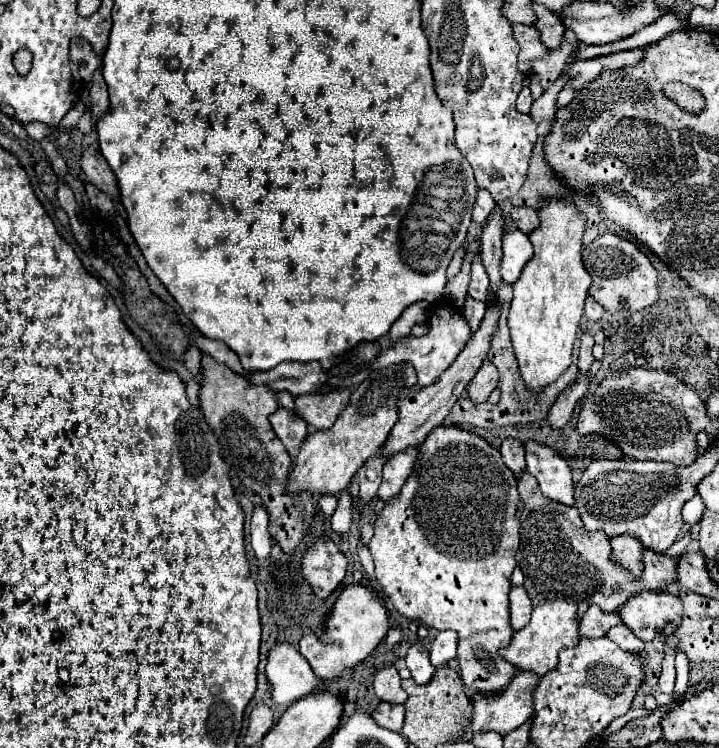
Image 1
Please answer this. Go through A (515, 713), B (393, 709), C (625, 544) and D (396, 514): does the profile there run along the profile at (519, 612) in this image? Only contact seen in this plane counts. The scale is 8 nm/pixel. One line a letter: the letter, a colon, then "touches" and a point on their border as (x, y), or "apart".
A: apart
B: apart
C: apart
D: touches (509, 611)

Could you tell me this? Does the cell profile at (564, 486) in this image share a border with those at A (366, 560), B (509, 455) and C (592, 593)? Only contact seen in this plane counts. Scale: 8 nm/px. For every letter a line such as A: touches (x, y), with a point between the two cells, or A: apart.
A: apart
B: touches (524, 456)
C: touches (543, 494)

